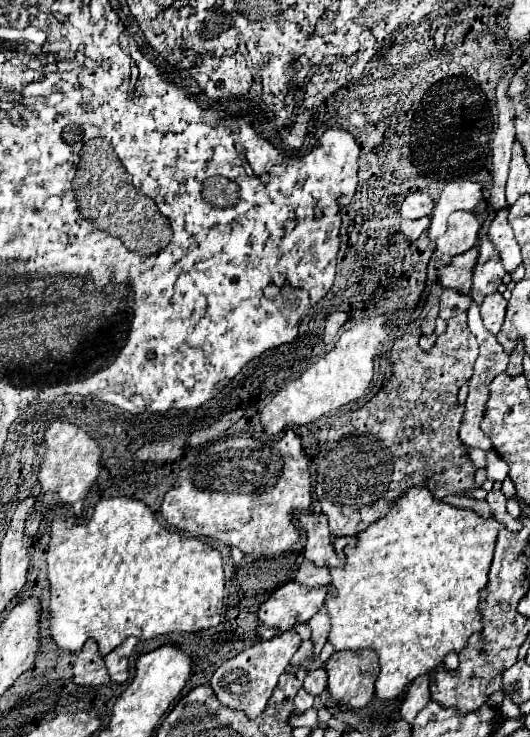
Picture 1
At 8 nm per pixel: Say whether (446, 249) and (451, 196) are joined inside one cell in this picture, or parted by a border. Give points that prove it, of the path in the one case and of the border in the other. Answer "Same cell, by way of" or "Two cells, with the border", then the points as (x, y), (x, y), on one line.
Two cells, with the border (435, 242), (436, 239), (439, 239), (446, 232), (447, 220), (453, 212), (459, 210), (471, 212), (476, 211)

